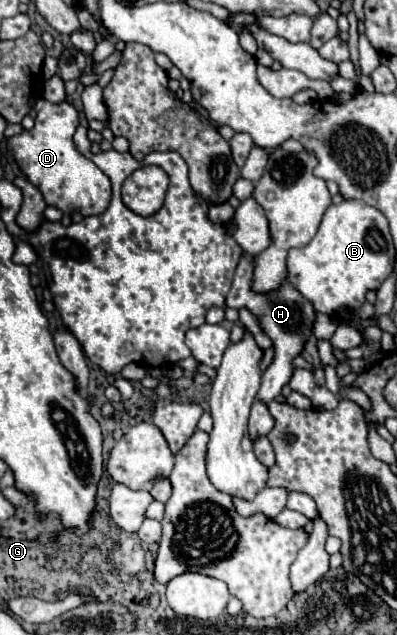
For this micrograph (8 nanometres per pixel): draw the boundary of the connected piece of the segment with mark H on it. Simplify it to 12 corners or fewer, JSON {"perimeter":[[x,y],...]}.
{"perimeter":[[238,262],[226,306],[246,306],[274,342],[256,394],[268,404],[288,384],[292,358],[312,334],[314,308],[288,282],[252,292]]}

